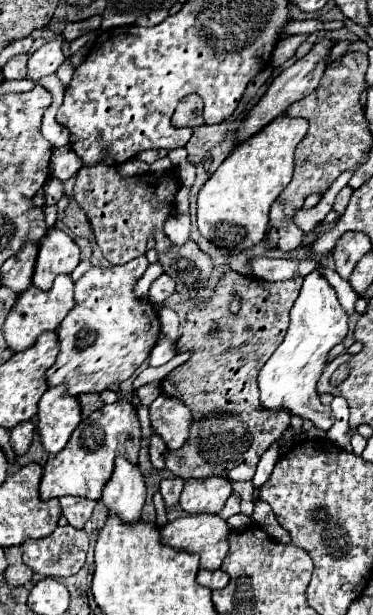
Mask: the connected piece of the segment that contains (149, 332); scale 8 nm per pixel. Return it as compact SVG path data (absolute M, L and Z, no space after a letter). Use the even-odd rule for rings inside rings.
M138 256L122 266L92 268L74 284L74 308L58 328L60 354L46 372L48 386L66 384L70 396L104 392L130 378L148 358L158 342L160 322L152 304L132 294L134 282L146 268L146 256Z

